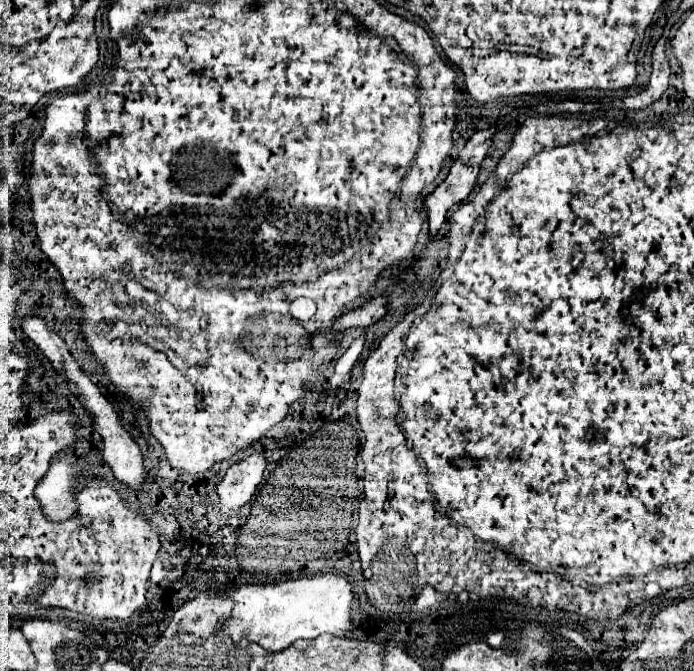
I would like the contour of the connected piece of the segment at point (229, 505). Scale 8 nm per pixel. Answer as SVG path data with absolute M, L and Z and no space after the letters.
M249 452L247 458L243 458L241 462L235 462L227 470L223 482L217 486L219 510L231 512L245 506L255 494L263 478L265 466L267 466L265 456L259 452Z

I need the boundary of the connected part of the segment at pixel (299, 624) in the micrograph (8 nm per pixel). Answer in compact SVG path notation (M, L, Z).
M319 574L319 576L303 576L297 580L287 580L287 582L279 582L279 584L245 584L239 586L237 590L229 592L227 598L235 602L231 618L221 620L217 634L229 638L231 642L241 642L243 638L247 638L249 642L255 642L259 646L263 646L269 652L281 652L285 650L291 642L299 640L299 638L317 638L319 634L335 634L335 636L347 636L353 630L353 622L351 622L351 584L343 582L345 578L339 574Z

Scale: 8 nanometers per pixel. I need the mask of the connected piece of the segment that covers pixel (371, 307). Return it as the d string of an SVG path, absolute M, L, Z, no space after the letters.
M375 296L375 298L367 298L365 304L361 304L359 308L351 310L349 314L343 314L335 320L333 328L337 332L345 332L351 328L359 328L365 330L369 326L373 326L375 322L379 322L385 314L387 314L387 296Z

